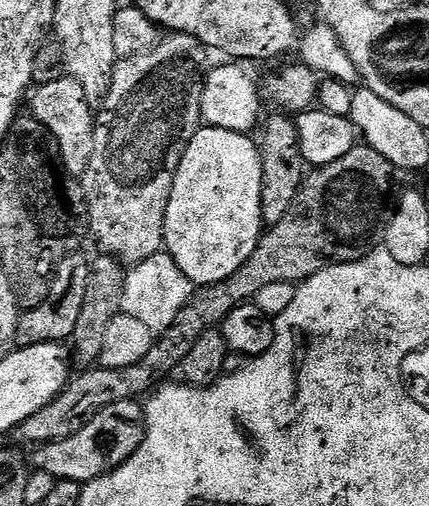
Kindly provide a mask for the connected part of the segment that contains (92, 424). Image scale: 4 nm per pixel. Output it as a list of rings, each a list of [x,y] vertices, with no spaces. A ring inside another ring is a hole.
[[[124,401],[123,403],[111,403],[111,407],[103,407],[83,428],[75,435],[71,435],[65,441],[59,441],[52,445],[43,445],[36,450],[36,468],[41,471],[48,471],[58,479],[66,481],[79,481],[88,483],[104,473],[110,473],[118,469],[143,443],[145,438],[145,411],[137,401]]]

